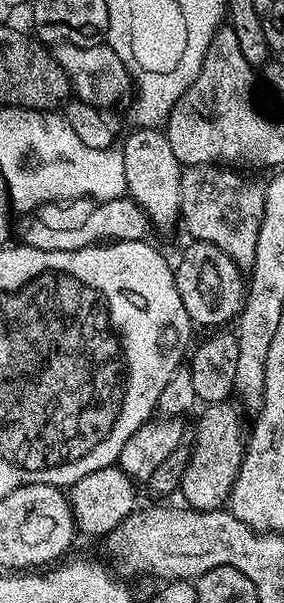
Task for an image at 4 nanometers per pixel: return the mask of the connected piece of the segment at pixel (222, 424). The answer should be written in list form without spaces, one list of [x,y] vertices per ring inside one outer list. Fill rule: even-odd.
[[[232,402],[211,403],[204,409],[206,411],[197,419],[197,432],[193,435],[189,464],[181,478],[179,495],[194,511],[220,511],[233,492],[235,477],[245,456],[247,431],[241,428],[242,412]]]

